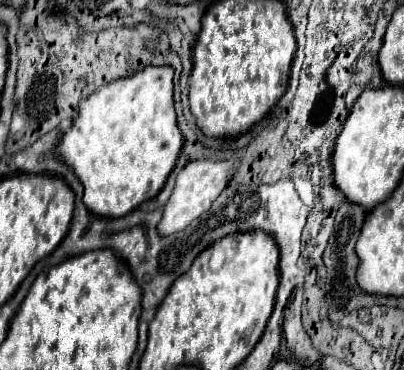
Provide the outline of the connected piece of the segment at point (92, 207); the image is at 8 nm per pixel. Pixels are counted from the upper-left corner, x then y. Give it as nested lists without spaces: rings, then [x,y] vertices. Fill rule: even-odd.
[[[145,67],[131,77],[109,81],[89,97],[83,97],[79,115],[61,135],[55,153],[57,159],[63,159],[69,167],[73,167],[75,175],[83,183],[87,209],[97,217],[117,219],[153,199],[161,191],[167,175],[175,167],[181,145],[183,135],[177,127],[173,107],[173,67]]]

